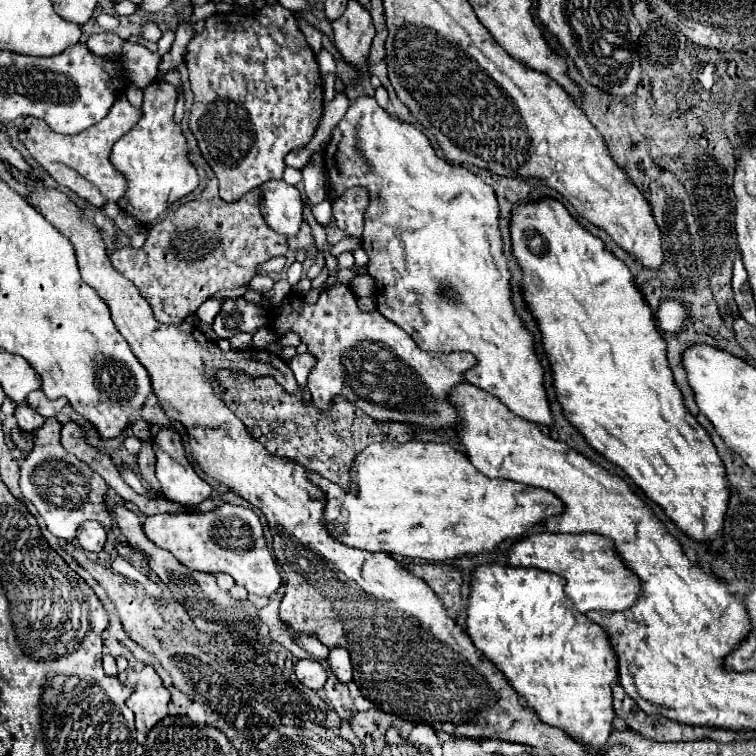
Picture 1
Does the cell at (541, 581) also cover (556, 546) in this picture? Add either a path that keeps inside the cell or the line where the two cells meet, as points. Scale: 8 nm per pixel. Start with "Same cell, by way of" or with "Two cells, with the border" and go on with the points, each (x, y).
Two cells, with the border (507, 564), (513, 567), (537, 568), (562, 576), (565, 580), (564, 592), (566, 596), (582, 614), (586, 615)

